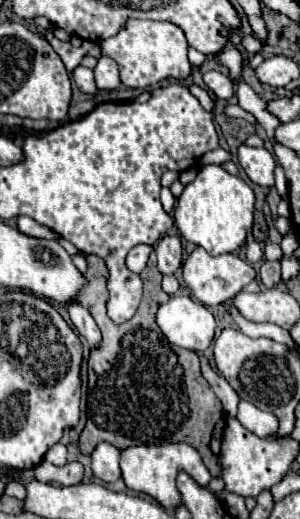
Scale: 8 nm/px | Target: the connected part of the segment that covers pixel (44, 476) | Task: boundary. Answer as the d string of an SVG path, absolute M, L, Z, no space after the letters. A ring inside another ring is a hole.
M75 461L75 463L67 463L65 467L59 467L59 469L43 469L43 463L41 463L35 469L35 479L45 481L45 483L59 483L65 487L79 485L83 479L83 465L79 461Z

